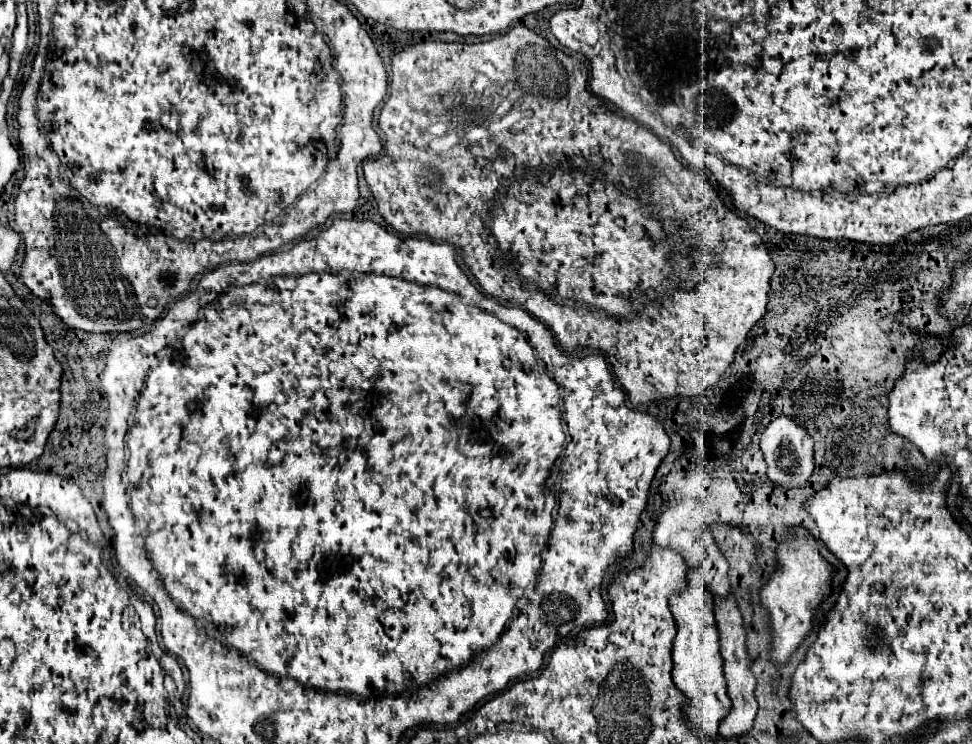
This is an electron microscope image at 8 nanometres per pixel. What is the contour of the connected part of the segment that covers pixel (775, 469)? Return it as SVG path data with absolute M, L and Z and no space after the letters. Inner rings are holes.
M784 415L772 419L772 423L768 423L768 427L764 429L760 437L760 447L768 463L768 479L772 479L774 483L782 487L804 487L806 485L806 481L810 479L814 471L814 459L812 459L814 441L802 425L798 425L794 419L784 417Z

